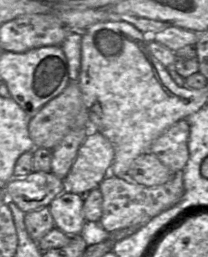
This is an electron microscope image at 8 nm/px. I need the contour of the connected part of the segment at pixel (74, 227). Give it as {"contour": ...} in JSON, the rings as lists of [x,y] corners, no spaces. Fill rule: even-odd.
{"contour":[[[64,191],[49,204],[54,225],[69,236],[80,235],[86,222],[83,216],[83,198],[79,194]]]}

